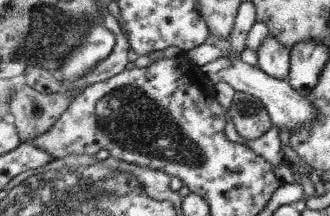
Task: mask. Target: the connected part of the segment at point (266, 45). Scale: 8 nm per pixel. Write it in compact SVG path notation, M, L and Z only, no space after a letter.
M271 35L258 48L257 67L268 76L278 80L287 80L289 76L290 54L284 44L278 43Z

